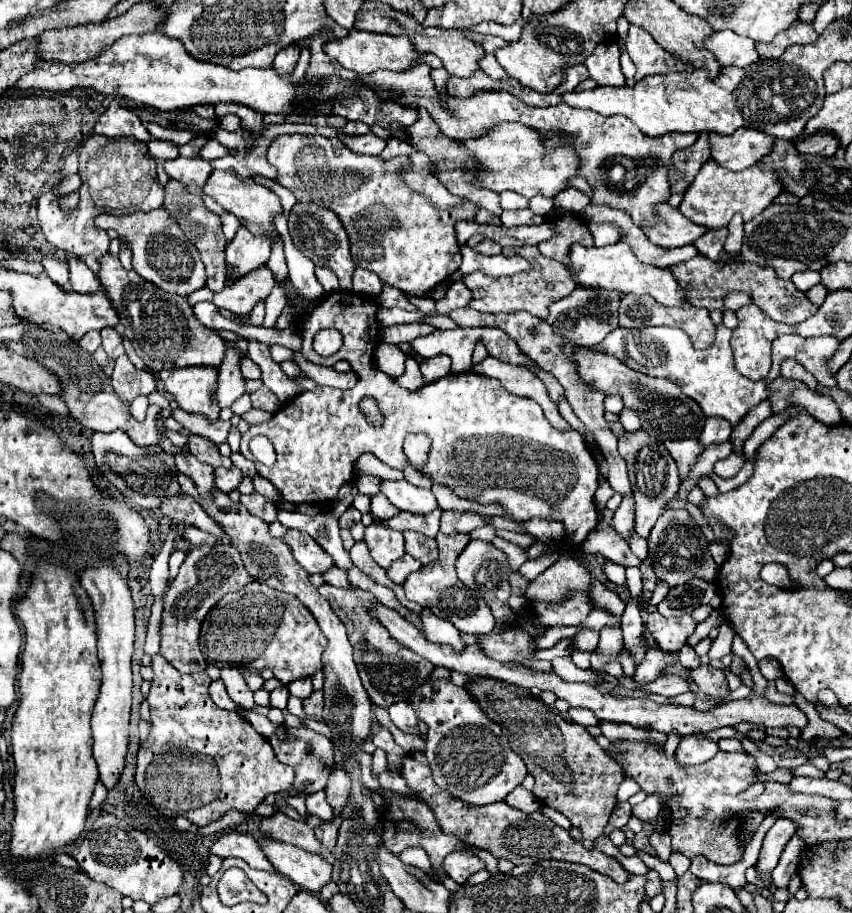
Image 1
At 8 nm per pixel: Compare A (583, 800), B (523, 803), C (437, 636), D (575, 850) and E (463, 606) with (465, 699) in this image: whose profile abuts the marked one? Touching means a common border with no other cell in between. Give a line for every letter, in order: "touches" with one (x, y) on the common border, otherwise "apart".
A: touches (499, 725)
B: touches (511, 790)
C: apart
D: touches (450, 792)
E: apart

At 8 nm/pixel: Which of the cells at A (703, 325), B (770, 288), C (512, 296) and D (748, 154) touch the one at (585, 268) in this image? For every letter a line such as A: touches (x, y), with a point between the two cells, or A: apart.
A: touches (668, 305)
B: touches (677, 282)
C: touches (571, 280)
D: apart

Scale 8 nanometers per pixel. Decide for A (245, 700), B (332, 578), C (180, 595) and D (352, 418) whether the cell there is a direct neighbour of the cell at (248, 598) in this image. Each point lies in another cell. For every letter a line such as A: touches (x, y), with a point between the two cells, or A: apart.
A: touches (232, 666)
B: apart
C: touches (206, 615)
D: apart

